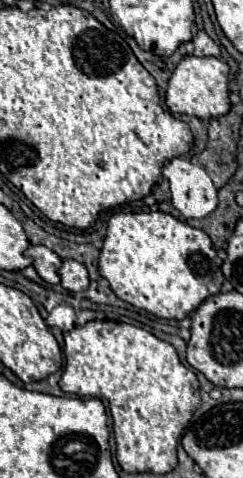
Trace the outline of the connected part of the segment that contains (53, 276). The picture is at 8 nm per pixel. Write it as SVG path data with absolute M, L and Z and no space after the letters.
M30 245L30 247L26 249L26 255L32 257L38 275L40 275L46 283L50 283L50 285L60 283L58 267L62 265L62 259L60 259L52 249L48 249L48 247L44 247L44 245Z

